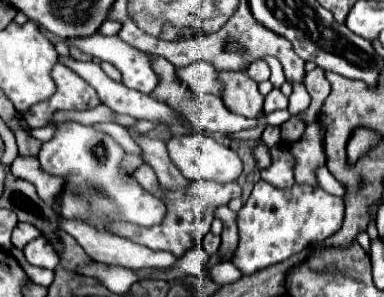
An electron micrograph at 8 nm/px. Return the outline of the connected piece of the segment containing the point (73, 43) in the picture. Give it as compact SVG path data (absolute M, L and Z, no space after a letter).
M40 25L40 33L52 43L62 41L68 47L74 47L82 53L90 53L92 57L114 63L122 73L124 85L130 89L136 89L142 93L152 93L152 89L158 83L156 73L152 71L146 55L140 53L138 49L130 47L128 43L124 43L120 37L104 37L100 33L94 33L94 35L86 35L86 37L62 39L60 35L54 35L52 31L48 31L42 25Z

